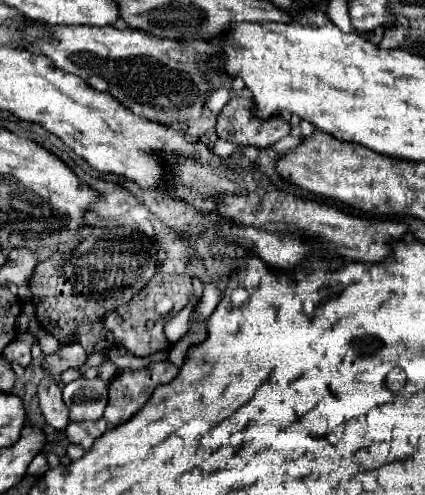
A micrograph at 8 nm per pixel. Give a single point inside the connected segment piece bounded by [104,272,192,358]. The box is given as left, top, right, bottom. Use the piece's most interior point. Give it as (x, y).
(139, 326)

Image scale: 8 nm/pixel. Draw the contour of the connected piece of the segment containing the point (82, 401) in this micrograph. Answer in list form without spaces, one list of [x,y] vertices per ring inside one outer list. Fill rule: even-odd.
[[[80,378],[64,386],[64,402],[70,408],[70,420],[100,420],[108,404],[108,384],[100,378]]]

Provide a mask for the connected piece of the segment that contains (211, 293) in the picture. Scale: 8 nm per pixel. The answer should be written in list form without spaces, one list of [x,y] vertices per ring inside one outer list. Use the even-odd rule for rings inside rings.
[[[206,282],[204,284],[204,294],[202,294],[202,300],[198,304],[198,318],[200,320],[208,320],[208,316],[214,312],[216,304],[220,300],[220,290],[216,288],[216,284],[212,282]]]

